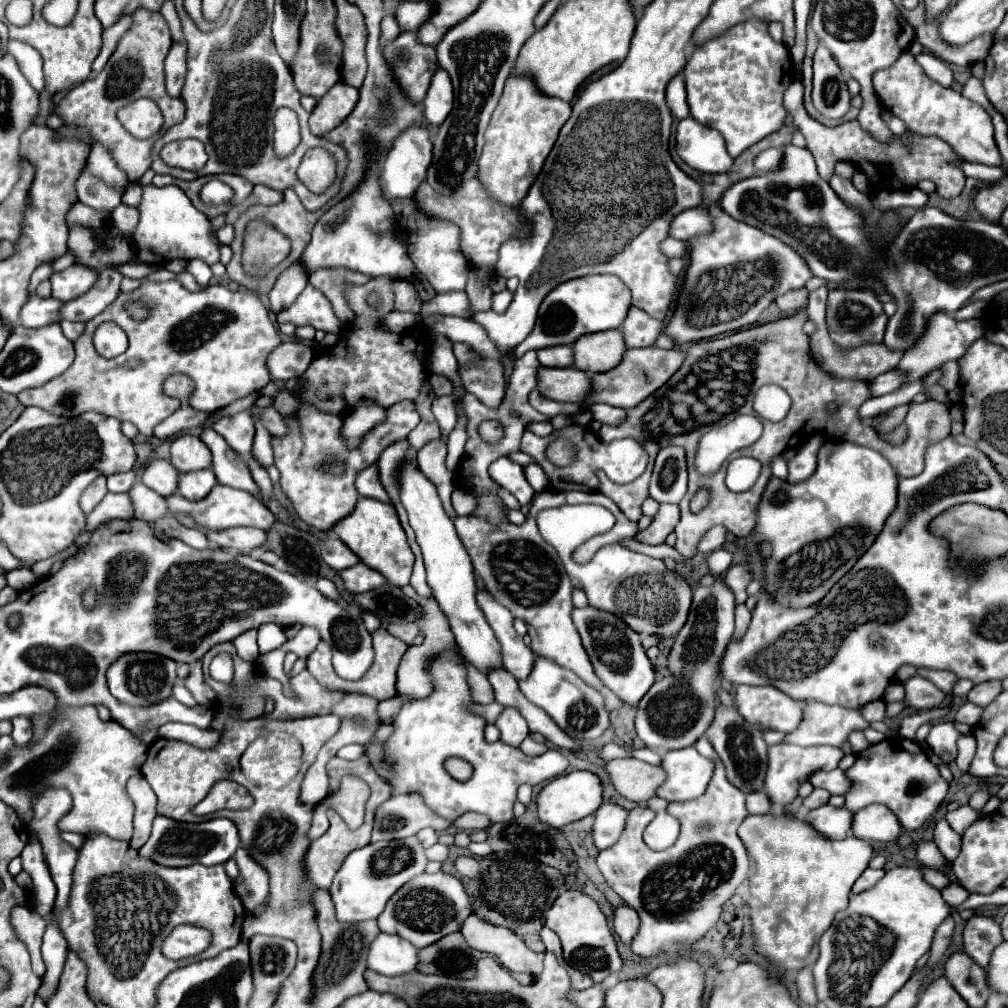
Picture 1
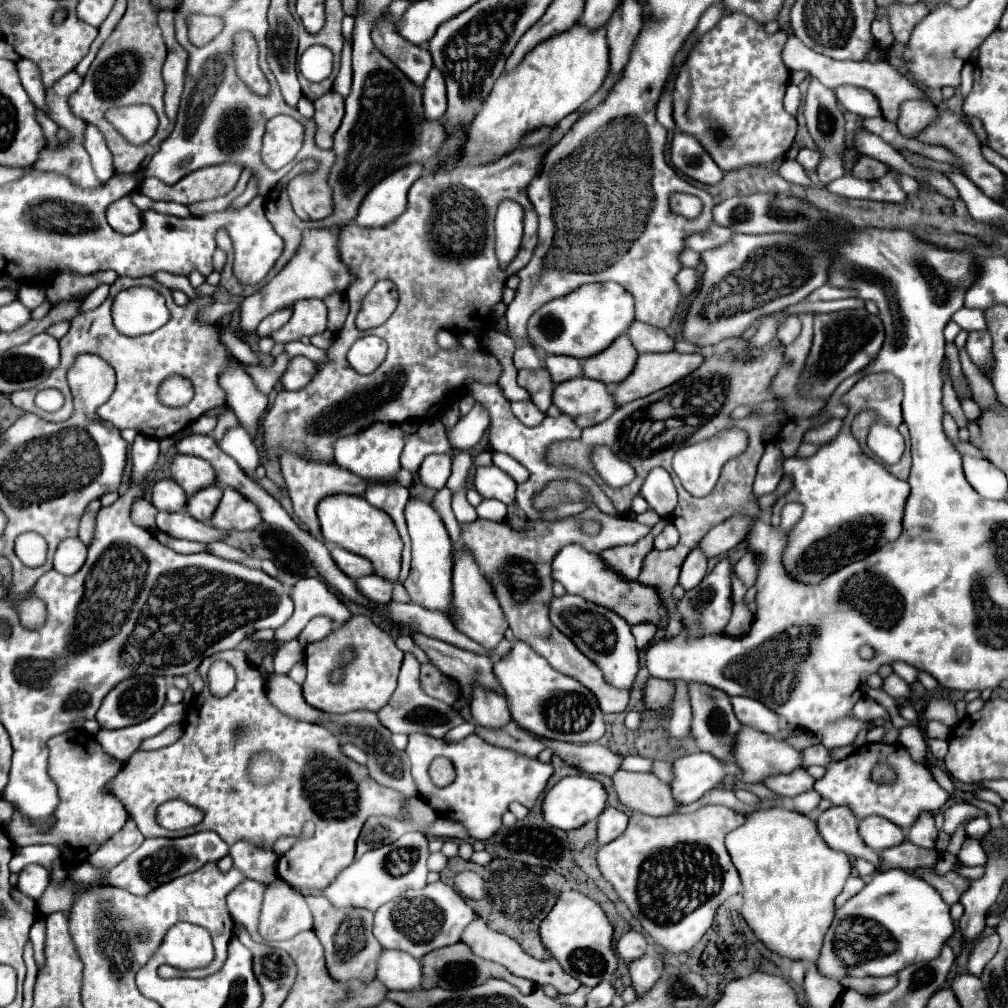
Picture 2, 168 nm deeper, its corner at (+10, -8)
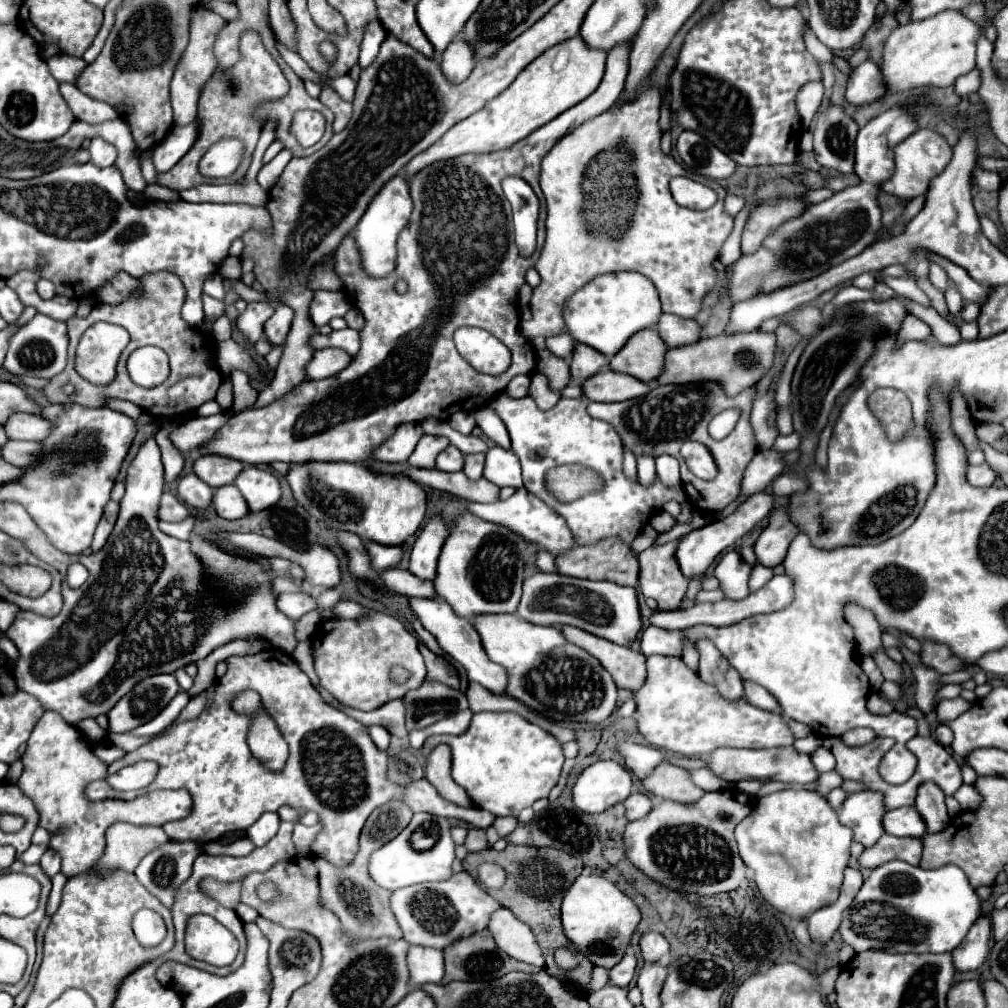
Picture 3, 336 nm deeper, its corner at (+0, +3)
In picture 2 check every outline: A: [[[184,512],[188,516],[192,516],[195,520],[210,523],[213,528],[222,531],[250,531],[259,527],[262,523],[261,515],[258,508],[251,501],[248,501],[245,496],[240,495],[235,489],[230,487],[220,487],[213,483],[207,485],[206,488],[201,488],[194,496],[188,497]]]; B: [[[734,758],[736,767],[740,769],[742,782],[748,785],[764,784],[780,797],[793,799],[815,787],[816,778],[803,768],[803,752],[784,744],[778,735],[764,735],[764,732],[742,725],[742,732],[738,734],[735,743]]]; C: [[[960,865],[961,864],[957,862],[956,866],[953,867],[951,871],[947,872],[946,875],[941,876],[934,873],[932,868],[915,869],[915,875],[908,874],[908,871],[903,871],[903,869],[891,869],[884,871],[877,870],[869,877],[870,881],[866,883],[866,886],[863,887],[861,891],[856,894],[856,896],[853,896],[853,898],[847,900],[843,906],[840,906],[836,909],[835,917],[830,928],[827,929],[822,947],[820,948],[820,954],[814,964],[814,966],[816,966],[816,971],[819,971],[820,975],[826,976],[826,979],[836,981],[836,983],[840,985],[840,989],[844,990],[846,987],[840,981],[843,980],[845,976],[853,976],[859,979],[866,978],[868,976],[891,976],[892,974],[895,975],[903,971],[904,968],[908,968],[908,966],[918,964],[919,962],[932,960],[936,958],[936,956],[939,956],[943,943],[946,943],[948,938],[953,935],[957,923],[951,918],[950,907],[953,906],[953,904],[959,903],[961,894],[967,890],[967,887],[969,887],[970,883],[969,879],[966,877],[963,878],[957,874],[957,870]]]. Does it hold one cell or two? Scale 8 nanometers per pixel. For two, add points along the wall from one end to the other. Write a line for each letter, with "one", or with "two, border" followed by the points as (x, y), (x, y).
A: two, border (223, 488), (214, 512), (209, 519), (210, 522)
B: two, border (802, 767), (770, 777), (763, 783)
C: two, border (915, 875), (924, 879), (950, 906)

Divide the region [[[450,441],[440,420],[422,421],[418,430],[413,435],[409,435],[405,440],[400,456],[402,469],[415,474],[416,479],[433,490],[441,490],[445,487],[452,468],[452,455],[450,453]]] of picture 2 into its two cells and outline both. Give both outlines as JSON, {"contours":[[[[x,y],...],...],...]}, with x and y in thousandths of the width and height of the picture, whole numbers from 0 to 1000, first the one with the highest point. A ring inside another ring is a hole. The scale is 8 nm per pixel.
{"contours":[[[[437,417],[419,418],[415,427],[403,434],[397,452],[399,465],[412,470],[423,452],[444,449],[446,443],[443,429]]],[[[446,448],[438,450],[427,450],[420,455],[416,467],[412,469],[413,475],[430,486],[438,486],[441,483],[447,471],[448,451]]]]}

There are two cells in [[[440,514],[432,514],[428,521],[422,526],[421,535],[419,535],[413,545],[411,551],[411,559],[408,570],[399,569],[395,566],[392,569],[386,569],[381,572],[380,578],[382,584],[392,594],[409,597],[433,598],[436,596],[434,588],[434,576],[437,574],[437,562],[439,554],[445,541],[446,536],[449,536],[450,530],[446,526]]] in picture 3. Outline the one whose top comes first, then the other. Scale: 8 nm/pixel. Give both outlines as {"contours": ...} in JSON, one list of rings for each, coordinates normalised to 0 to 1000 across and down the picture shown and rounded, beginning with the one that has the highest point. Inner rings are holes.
{"contours":[[[[429,510],[420,520],[418,531],[414,533],[409,543],[405,565],[417,574],[431,576],[434,569],[436,550],[442,532],[446,529],[439,516],[437,510]]],[[[392,562],[392,563],[378,567],[377,573],[382,583],[389,589],[399,590],[403,593],[430,593],[433,591],[430,576],[417,574],[406,565],[396,564]]]]}

